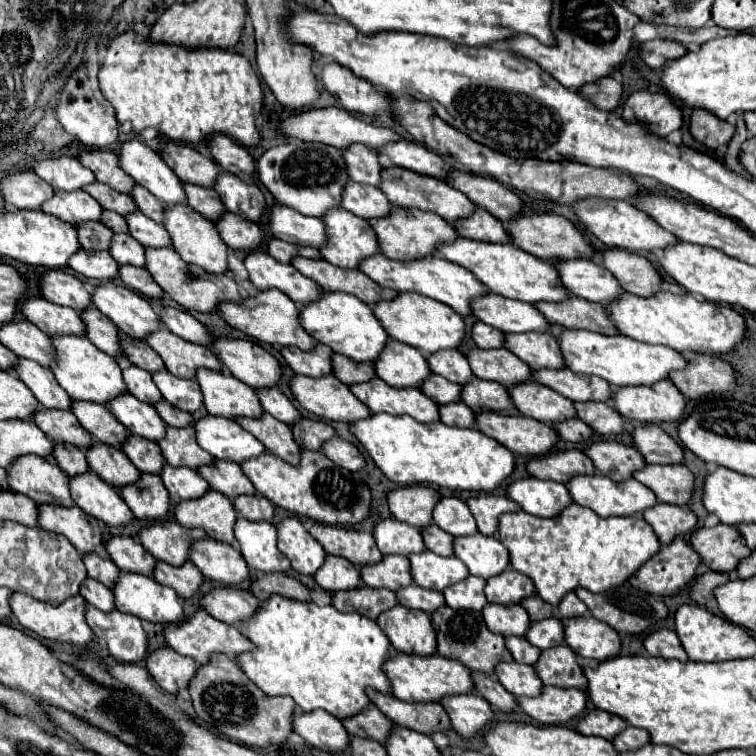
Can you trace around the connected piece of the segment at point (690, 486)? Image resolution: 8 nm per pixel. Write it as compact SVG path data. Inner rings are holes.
M650 466L638 472L638 482L648 486L660 502L686 508L694 496L694 474L684 466Z

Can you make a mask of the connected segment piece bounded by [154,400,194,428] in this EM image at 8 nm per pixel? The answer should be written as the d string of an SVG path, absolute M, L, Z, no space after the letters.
M160 400L158 404L154 404L154 408L156 408L158 414L162 416L162 420L166 420L168 426L174 426L174 428L194 426L194 418L192 418L192 414L174 408L174 406L172 406L170 402L166 402L166 400Z

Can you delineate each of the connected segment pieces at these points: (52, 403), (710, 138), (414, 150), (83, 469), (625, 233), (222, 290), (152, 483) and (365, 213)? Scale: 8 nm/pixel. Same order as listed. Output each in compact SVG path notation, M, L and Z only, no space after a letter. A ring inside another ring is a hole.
M20 358L14 370L18 372L18 378L24 380L24 384L32 390L32 394L44 408L58 408L58 410L72 408L70 396L62 392L62 386L54 380L52 370L42 368L40 364L30 362L26 358Z
M694 108L690 116L690 134L708 150L716 150L730 142L734 126L726 120L718 120L716 116L710 116L708 112L698 112L698 108Z
M400 140L400 144L388 144L378 154L388 154L390 160L400 168L422 172L426 176L440 176L440 180L448 178L448 174L444 172L444 160L422 144Z
M56 444L54 450L54 460L56 464L68 474L68 476L78 476L90 472L90 466L86 464L86 454L70 444Z
M590 198L590 200L582 200L574 206L578 220L598 238L602 240L606 246L612 248L624 248L630 252L644 252L644 250L664 250L668 246L678 244L678 238L672 236L668 230L658 228L658 224L642 210L638 210L634 204L630 204L628 200L620 202L620 200L598 200L598 198Z
M146 248L146 270L160 284L160 288L168 292L186 310L210 314L218 310L220 302L226 302L226 300L242 302L244 300L244 296L240 294L240 286L234 278L202 272L202 268L194 268L192 264L186 264L172 248Z
M142 474L136 484L120 488L120 496L140 520L164 520L168 516L170 496L160 476Z
M352 180L346 184L346 192L342 196L342 208L364 220L386 218L392 212L392 204L382 190Z

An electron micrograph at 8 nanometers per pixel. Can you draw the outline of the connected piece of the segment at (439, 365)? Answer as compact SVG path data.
M458 350L458 352L436 352L434 356L426 358L432 372L438 376L444 376L450 382L456 382L460 386L472 382L476 376L468 364L468 358Z

